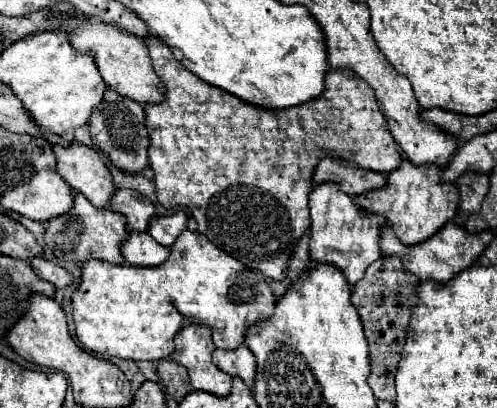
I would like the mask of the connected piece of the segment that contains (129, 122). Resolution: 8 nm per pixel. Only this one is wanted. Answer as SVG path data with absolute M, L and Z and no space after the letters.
M112 89L104 93L102 109L94 111L90 117L90 135L92 143L104 151L110 159L110 163L124 173L140 173L148 167L148 149L150 149L150 137L146 131L146 113L144 107L136 101L124 99Z

